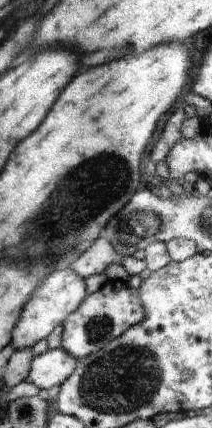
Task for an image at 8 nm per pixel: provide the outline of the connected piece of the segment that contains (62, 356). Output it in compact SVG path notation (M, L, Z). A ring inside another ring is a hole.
M62 347L48 350L33 360L27 380L39 387L49 389L69 379L76 362Z

